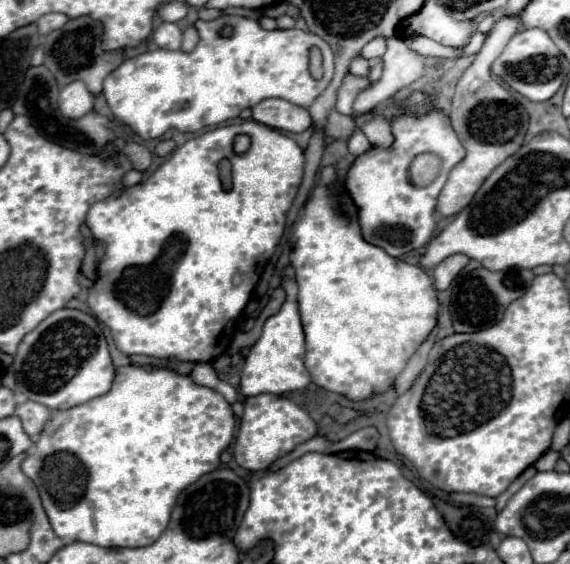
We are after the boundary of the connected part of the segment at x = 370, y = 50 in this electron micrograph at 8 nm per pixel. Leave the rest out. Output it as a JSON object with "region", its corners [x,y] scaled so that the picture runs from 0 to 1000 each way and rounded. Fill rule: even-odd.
{"region":[[[658,67],[658,74],[647,74],[637,89],[633,89],[633,103],[640,106],[651,106],[651,103],[661,103],[668,99],[675,89],[675,67]]]}

